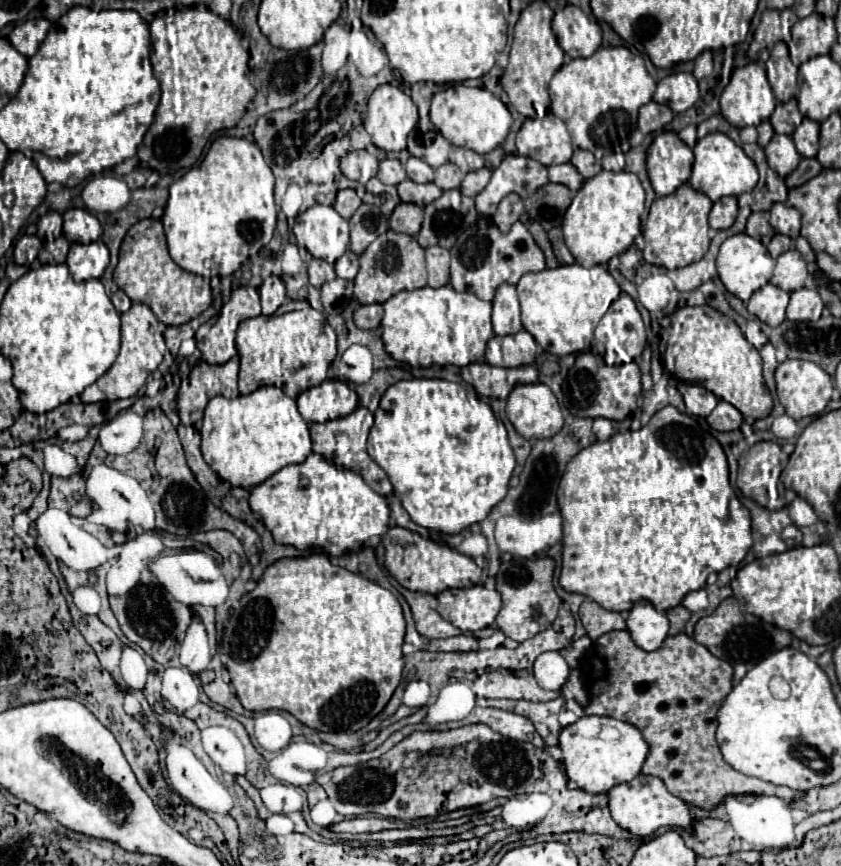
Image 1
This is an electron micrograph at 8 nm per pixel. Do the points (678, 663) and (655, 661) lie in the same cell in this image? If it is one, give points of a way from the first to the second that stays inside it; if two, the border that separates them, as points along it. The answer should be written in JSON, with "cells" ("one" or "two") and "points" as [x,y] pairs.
{"cells":"one","points":[[678,668]]}

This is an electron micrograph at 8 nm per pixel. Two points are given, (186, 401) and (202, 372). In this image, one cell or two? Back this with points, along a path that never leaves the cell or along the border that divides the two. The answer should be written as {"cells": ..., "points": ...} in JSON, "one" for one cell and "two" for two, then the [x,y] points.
{"cells":"one","points":[[189,393]]}

